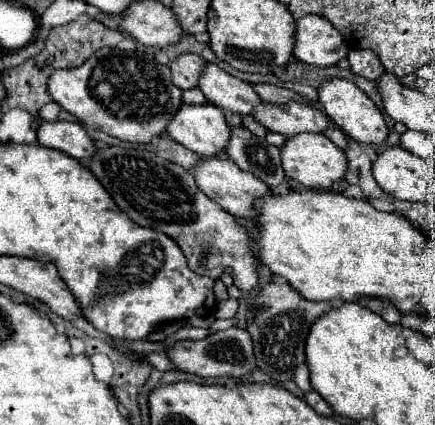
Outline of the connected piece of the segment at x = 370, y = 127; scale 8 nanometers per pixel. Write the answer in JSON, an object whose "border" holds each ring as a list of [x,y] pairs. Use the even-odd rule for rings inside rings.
{"border":[[[330,79],[330,81],[326,81],[320,87],[318,101],[324,105],[324,111],[332,119],[332,123],[336,127],[340,127],[350,139],[354,139],[358,143],[370,143],[370,145],[386,143],[386,139],[388,139],[388,125],[386,125],[380,109],[354,83],[350,83],[346,79]]]}

